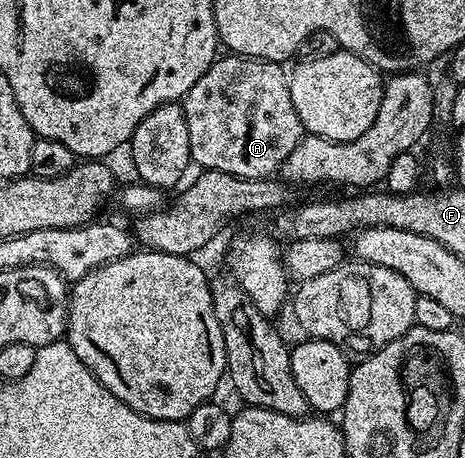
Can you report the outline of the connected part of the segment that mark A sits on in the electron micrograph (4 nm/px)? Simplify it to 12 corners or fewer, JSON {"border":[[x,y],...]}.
{"border":[[227,53],[181,106],[191,162],[266,179],[304,137],[280,64]]}

